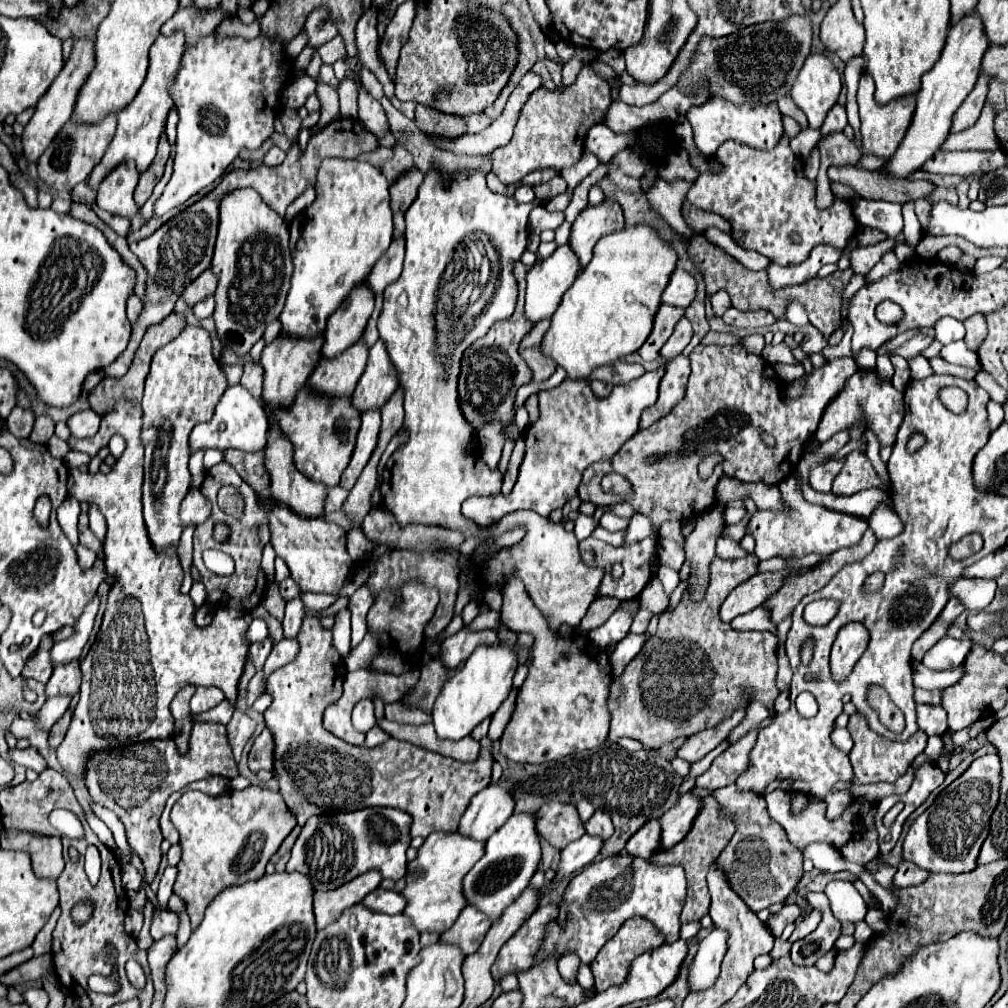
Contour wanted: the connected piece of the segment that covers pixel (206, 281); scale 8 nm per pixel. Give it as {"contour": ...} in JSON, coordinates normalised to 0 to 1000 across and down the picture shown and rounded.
{"contour":[[[205,268],[205,270],[201,270],[201,274],[197,274],[193,280],[189,280],[189,282],[184,286],[182,296],[184,296],[184,300],[186,300],[188,304],[193,304],[195,300],[199,300],[199,298],[203,298],[207,292],[211,292],[213,286],[215,286],[215,274],[213,274],[209,268]]]}

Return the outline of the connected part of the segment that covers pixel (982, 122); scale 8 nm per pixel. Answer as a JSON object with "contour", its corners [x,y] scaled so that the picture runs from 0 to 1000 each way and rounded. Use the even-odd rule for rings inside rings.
{"contour":[[[977,101],[967,127],[941,133],[934,149],[936,151],[939,149],[987,149],[991,145],[991,139],[985,129],[985,119],[987,119],[987,107],[983,101]]]}

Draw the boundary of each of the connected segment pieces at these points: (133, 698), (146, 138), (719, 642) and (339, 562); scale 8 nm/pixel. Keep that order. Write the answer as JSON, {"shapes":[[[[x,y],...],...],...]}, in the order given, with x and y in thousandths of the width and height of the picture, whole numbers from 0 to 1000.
{"shapes":[[[[116,397],[114,405],[102,413],[100,425],[92,435],[72,437],[72,446],[82,446],[90,453],[107,442],[112,431],[120,431],[126,438],[126,446],[110,468],[75,471],[75,467],[68,467],[66,479],[68,492],[78,498],[94,498],[104,512],[104,565],[114,575],[108,585],[98,631],[86,653],[80,655],[82,679],[78,698],[66,730],[57,742],[59,758],[78,774],[82,774],[86,750],[94,744],[126,740],[150,732],[168,732],[172,728],[168,698],[186,679],[215,681],[233,700],[237,673],[241,671],[247,649],[245,623],[251,615],[249,607],[217,603],[207,623],[195,623],[191,617],[191,597],[178,587],[182,577],[178,554],[170,544],[164,550],[156,550],[152,542],[148,542],[150,538],[146,536],[140,504],[140,423],[140,401]]],[[[173,33],[164,38],[159,34],[154,40],[154,44],[150,46],[148,52],[148,71],[146,77],[142,81],[142,85],[138,87],[136,95],[132,97],[130,103],[126,103],[120,111],[118,111],[118,123],[116,123],[116,131],[106,147],[106,153],[100,157],[100,161],[94,165],[94,169],[88,175],[88,185],[92,188],[98,187],[98,181],[106,175],[106,171],[110,171],[116,163],[124,161],[124,159],[134,159],[138,171],[144,171],[148,167],[148,163],[154,157],[156,151],[156,143],[160,133],[164,131],[164,123],[166,123],[166,115],[172,107],[172,99],[166,91],[166,81],[174,75],[178,62],[180,62],[180,54],[182,54],[182,44],[184,44],[184,36],[182,33]]],[[[740,552],[730,556],[707,554],[703,581],[697,595],[686,595],[684,585],[678,589],[668,607],[660,607],[654,613],[654,623],[650,631],[644,633],[642,643],[620,663],[620,667],[608,675],[604,688],[604,706],[608,710],[604,736],[612,736],[618,730],[634,734],[640,742],[656,742],[660,736],[666,736],[674,730],[688,730],[699,722],[709,720],[727,702],[735,696],[737,683],[749,685],[749,694],[757,696],[761,702],[767,702],[773,685],[769,681],[771,669],[771,633],[765,627],[731,627],[723,619],[717,619],[713,613],[713,601],[723,588],[733,579],[741,577],[751,569],[753,556],[749,552]]],[[[261,494],[265,498],[265,512],[267,512],[267,526],[269,526],[269,540],[279,552],[289,567],[289,573],[297,579],[299,587],[314,587],[314,589],[334,589],[352,569],[352,562],[344,550],[344,534],[342,526],[330,518],[324,518],[322,514],[299,514],[291,510],[287,504],[281,500],[267,500],[267,494]]]]}

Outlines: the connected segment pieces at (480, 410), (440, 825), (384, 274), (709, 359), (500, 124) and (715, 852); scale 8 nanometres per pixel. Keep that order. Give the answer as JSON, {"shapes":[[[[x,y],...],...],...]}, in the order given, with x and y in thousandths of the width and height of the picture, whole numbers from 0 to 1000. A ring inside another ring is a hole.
{"shapes":[[[[519,260],[511,262],[511,276],[515,280],[515,298],[511,312],[505,317],[489,321],[487,327],[479,335],[469,339],[457,355],[457,371],[453,379],[455,403],[459,405],[459,413],[463,413],[465,421],[471,427],[475,427],[479,421],[485,421],[487,417],[497,417],[499,425],[507,421],[511,415],[511,391],[519,381],[527,379],[527,367],[515,353],[515,337],[519,337],[519,333],[523,333],[523,329],[529,325],[529,319],[525,319],[519,310],[521,274],[525,268],[527,266]]],[[[305,609],[295,631],[297,649],[285,661],[273,665],[265,673],[265,687],[271,690],[271,698],[263,704],[263,716],[273,732],[273,768],[279,778],[279,790],[285,802],[295,810],[295,817],[301,819],[305,812],[324,806],[348,806],[358,804],[360,800],[386,800],[396,802],[410,810],[408,829],[424,831],[432,823],[453,825],[455,813],[463,804],[467,792],[487,778],[487,760],[489,760],[489,742],[487,732],[477,732],[475,752],[471,756],[453,756],[432,746],[422,746],[404,736],[386,734],[374,742],[350,740],[340,734],[334,734],[320,722],[320,706],[338,690],[338,681],[342,675],[342,659],[336,647],[330,641],[328,625],[322,625],[316,619],[316,613]]],[[[396,234],[388,240],[388,244],[384,246],[384,250],[376,258],[376,262],[372,262],[372,266],[368,268],[366,284],[372,292],[380,290],[384,282],[388,282],[396,276],[398,266],[400,266],[400,254],[402,254],[402,236]]],[[[693,341],[688,351],[686,351],[686,373],[684,373],[684,383],[680,395],[656,417],[652,417],[646,425],[634,427],[630,433],[626,433],[614,448],[602,456],[602,458],[590,458],[582,462],[578,468],[576,480],[574,480],[574,494],[588,498],[590,502],[598,500],[612,500],[612,498],[624,498],[632,508],[638,508],[648,516],[650,522],[656,522],[658,516],[686,516],[689,510],[699,508],[709,500],[709,480],[715,472],[723,474],[733,474],[735,478],[759,478],[759,480],[773,480],[773,476],[785,472],[789,468],[791,458],[795,456],[797,450],[797,438],[803,437],[809,431],[809,425],[820,405],[820,401],[838,385],[838,379],[842,377],[844,371],[848,371],[852,365],[846,355],[832,355],[832,357],[822,357],[820,363],[811,365],[797,377],[797,389],[793,395],[781,397],[779,395],[779,381],[773,377],[769,367],[763,361],[763,371],[761,371],[761,359],[749,351],[743,351],[737,343],[699,343]],[[755,429],[767,431],[771,437],[769,444],[761,444]],[[705,444],[711,444],[717,452],[717,458],[709,462],[707,470],[701,476],[695,476],[691,470],[691,460],[695,454],[705,448]],[[646,450],[654,450],[656,456],[648,462],[640,460],[640,454]],[[604,468],[612,468],[620,472],[628,484],[628,490],[622,494],[602,490],[596,486],[596,474]]],[[[525,71],[523,75],[519,75],[515,85],[509,89],[499,113],[485,127],[481,127],[473,133],[463,133],[463,135],[455,137],[453,141],[443,141],[443,139],[436,141],[436,137],[426,137],[426,139],[432,145],[447,149],[451,153],[485,153],[485,151],[501,145],[507,139],[509,127],[511,127],[511,121],[515,117],[519,103],[523,101],[525,93],[529,89],[533,89],[535,85],[537,85],[537,77],[529,71]]],[[[703,788],[697,792],[697,804],[693,806],[693,810],[688,815],[686,825],[680,829],[678,835],[670,837],[668,841],[656,843],[654,847],[650,847],[646,851],[648,857],[654,859],[664,859],[664,857],[674,857],[680,863],[680,871],[682,871],[682,895],[678,899],[676,905],[676,915],[686,915],[686,913],[695,913],[701,905],[703,905],[703,883],[701,883],[701,863],[705,853],[709,853],[713,849],[713,845],[721,839],[721,835],[725,833],[727,825],[729,825],[729,817],[725,813],[725,810],[713,806],[713,796]]]]}

